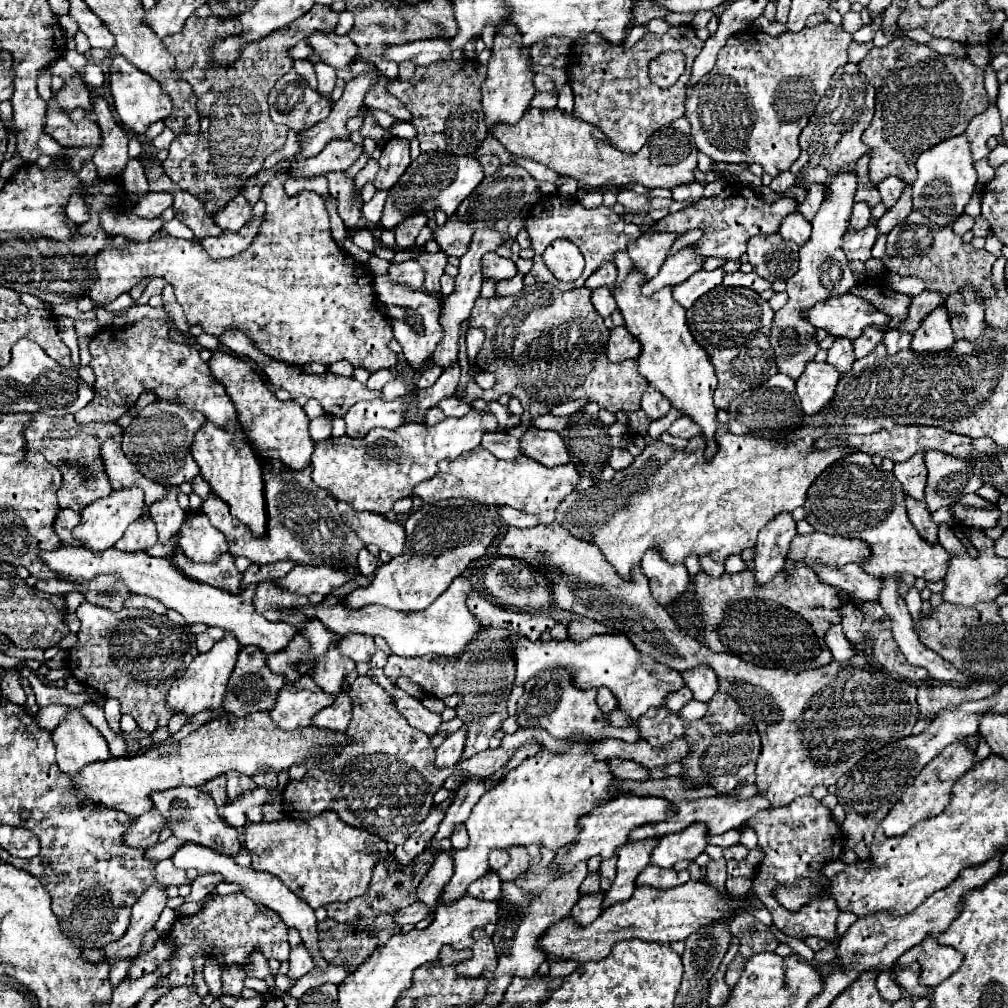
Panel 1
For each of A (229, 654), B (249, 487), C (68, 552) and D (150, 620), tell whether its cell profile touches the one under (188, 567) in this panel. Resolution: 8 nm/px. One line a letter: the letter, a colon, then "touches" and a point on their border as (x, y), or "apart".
A: apart
B: apart
C: touches (202, 582)
D: apart

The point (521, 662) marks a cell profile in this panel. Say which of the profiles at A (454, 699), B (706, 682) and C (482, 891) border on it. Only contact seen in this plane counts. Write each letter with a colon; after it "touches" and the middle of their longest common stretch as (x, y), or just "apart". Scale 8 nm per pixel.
A: touches (511, 650)
B: touches (683, 679)
C: apart

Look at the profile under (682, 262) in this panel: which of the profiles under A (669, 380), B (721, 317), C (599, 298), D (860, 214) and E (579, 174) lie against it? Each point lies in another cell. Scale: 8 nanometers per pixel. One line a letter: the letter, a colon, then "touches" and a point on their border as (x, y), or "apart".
A: touches (654, 292)
B: apart
C: apart
D: apart
E: apart

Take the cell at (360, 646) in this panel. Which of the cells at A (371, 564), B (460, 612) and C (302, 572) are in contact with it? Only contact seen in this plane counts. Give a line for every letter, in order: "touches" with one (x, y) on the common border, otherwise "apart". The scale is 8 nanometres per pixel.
A: apart
B: touches (359, 633)
C: apart

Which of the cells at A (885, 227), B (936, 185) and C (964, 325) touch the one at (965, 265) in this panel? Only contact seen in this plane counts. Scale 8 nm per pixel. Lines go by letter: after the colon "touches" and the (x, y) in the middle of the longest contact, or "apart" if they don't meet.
A: touches (899, 223)
B: touches (929, 219)
C: touches (973, 292)

